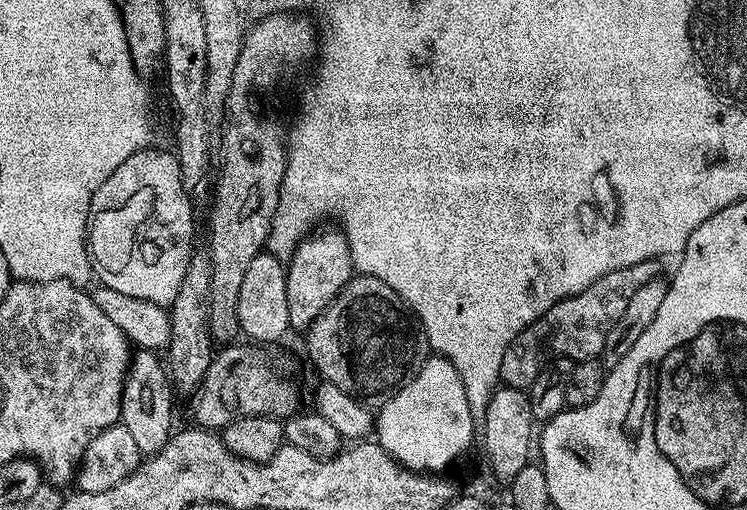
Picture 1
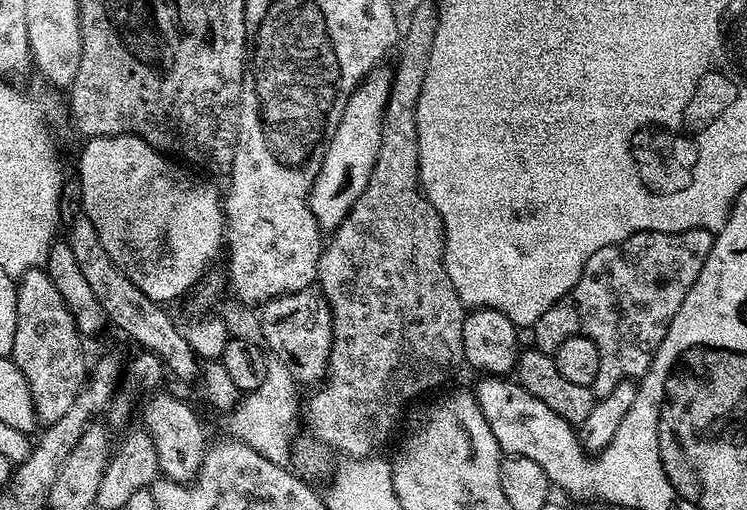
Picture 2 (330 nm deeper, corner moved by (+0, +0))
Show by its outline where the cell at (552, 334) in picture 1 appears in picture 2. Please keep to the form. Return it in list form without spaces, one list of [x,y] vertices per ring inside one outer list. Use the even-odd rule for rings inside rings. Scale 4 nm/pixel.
[[[691,228],[685,232],[639,232],[620,244],[611,244],[590,254],[576,285],[538,318],[534,325],[535,347],[552,354],[566,338],[590,338],[600,351],[598,378],[594,385],[597,397],[608,396],[624,380],[635,381],[646,375],[658,346],[662,346],[662,338],[666,338],[666,330],[670,330],[670,322],[674,322],[674,314],[678,314],[678,306],[686,302],[690,286],[698,282],[698,274],[702,274],[702,266],[706,266],[713,239],[713,233],[705,228]]]

